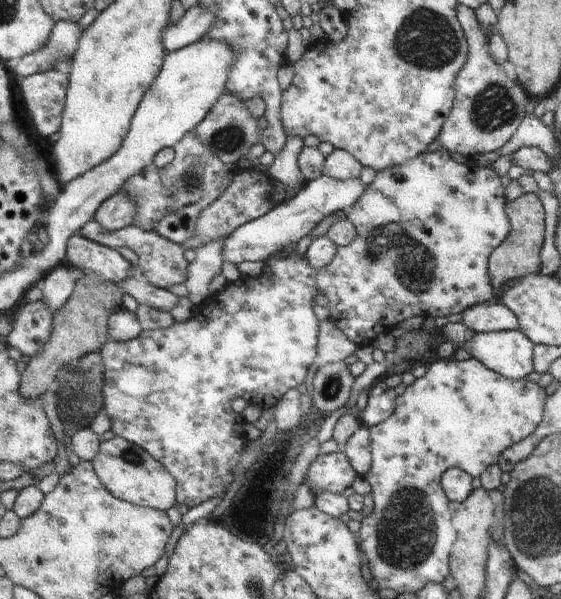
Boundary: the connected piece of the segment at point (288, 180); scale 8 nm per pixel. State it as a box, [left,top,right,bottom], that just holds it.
[268,136,306,191]

